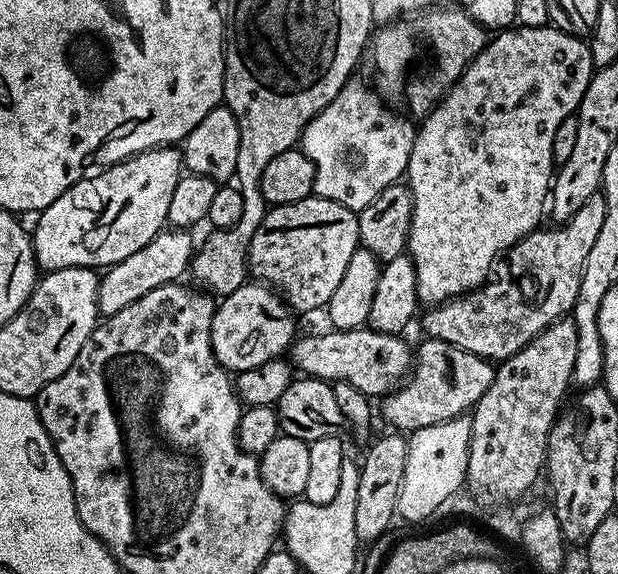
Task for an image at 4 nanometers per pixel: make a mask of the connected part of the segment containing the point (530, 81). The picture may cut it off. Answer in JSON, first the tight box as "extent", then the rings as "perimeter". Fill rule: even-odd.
{"extent":[406,24,594,308],"perimeter":[[[549,24],[546,26],[521,26],[504,28],[499,31],[496,39],[489,41],[483,52],[472,61],[462,72],[462,76],[448,90],[447,96],[419,123],[414,148],[410,152],[408,169],[406,171],[406,185],[412,193],[412,219],[408,233],[408,249],[418,284],[416,297],[425,307],[431,308],[450,302],[461,294],[468,294],[477,286],[483,286],[489,277],[490,271],[496,265],[497,258],[501,257],[515,242],[522,240],[541,225],[540,217],[545,217],[546,203],[550,198],[550,187],[554,181],[554,132],[558,132],[558,124],[562,120],[573,117],[582,104],[582,96],[586,96],[586,88],[590,84],[594,67],[590,48],[583,37],[567,34]]]}

